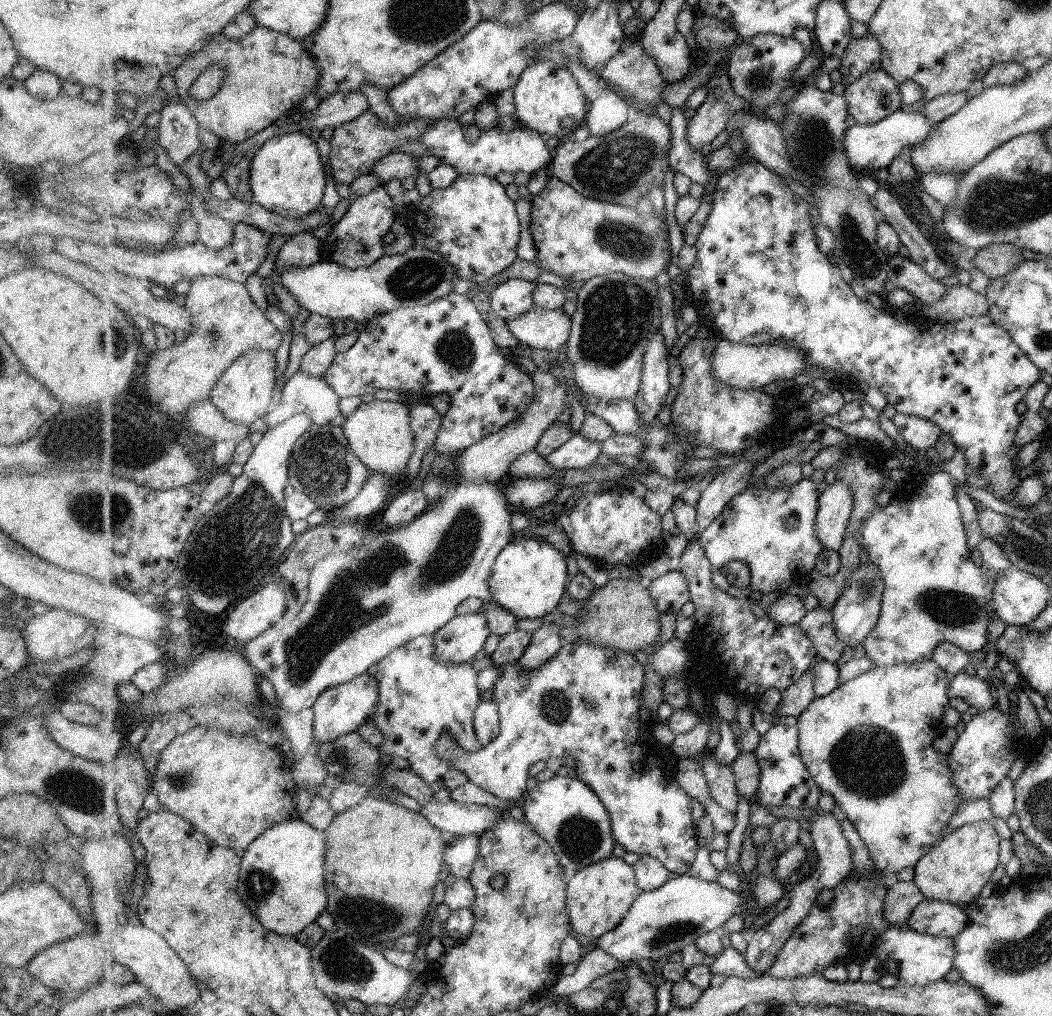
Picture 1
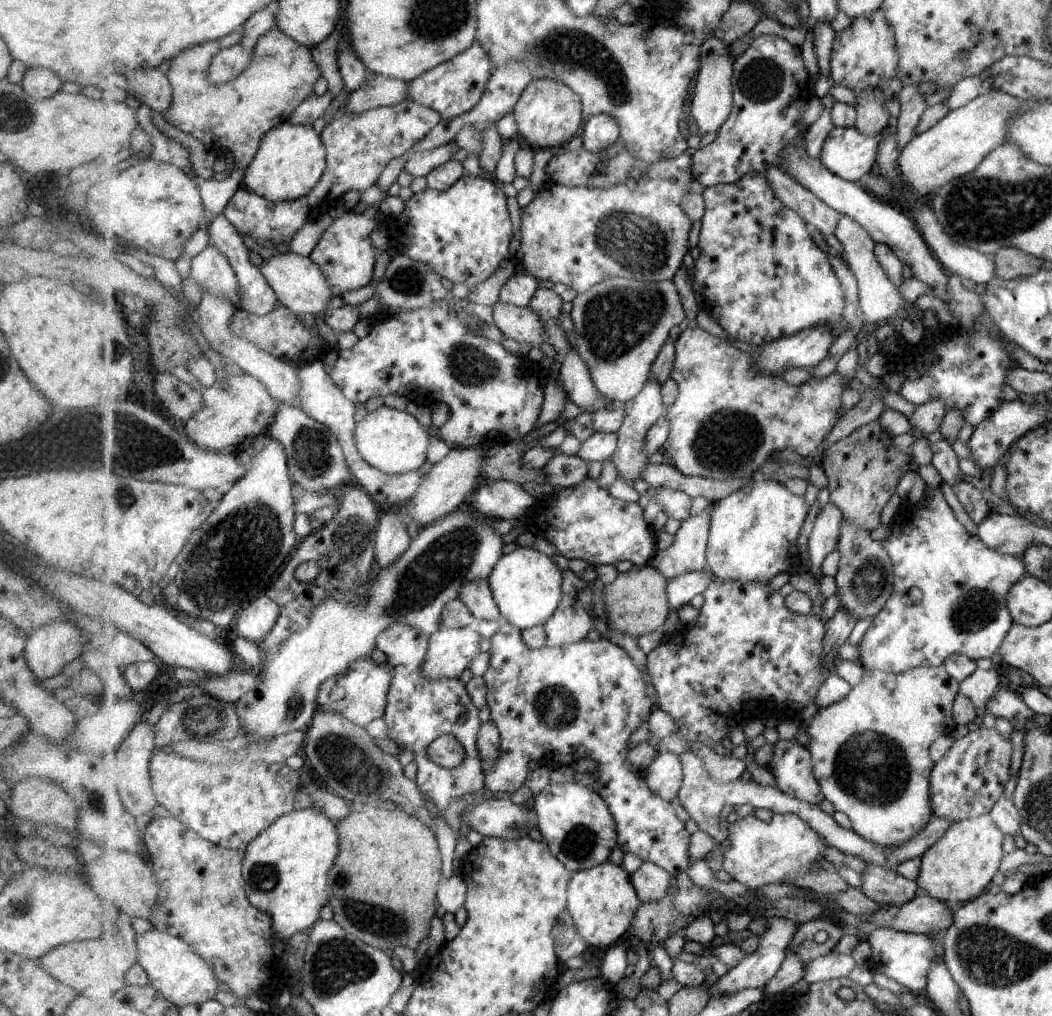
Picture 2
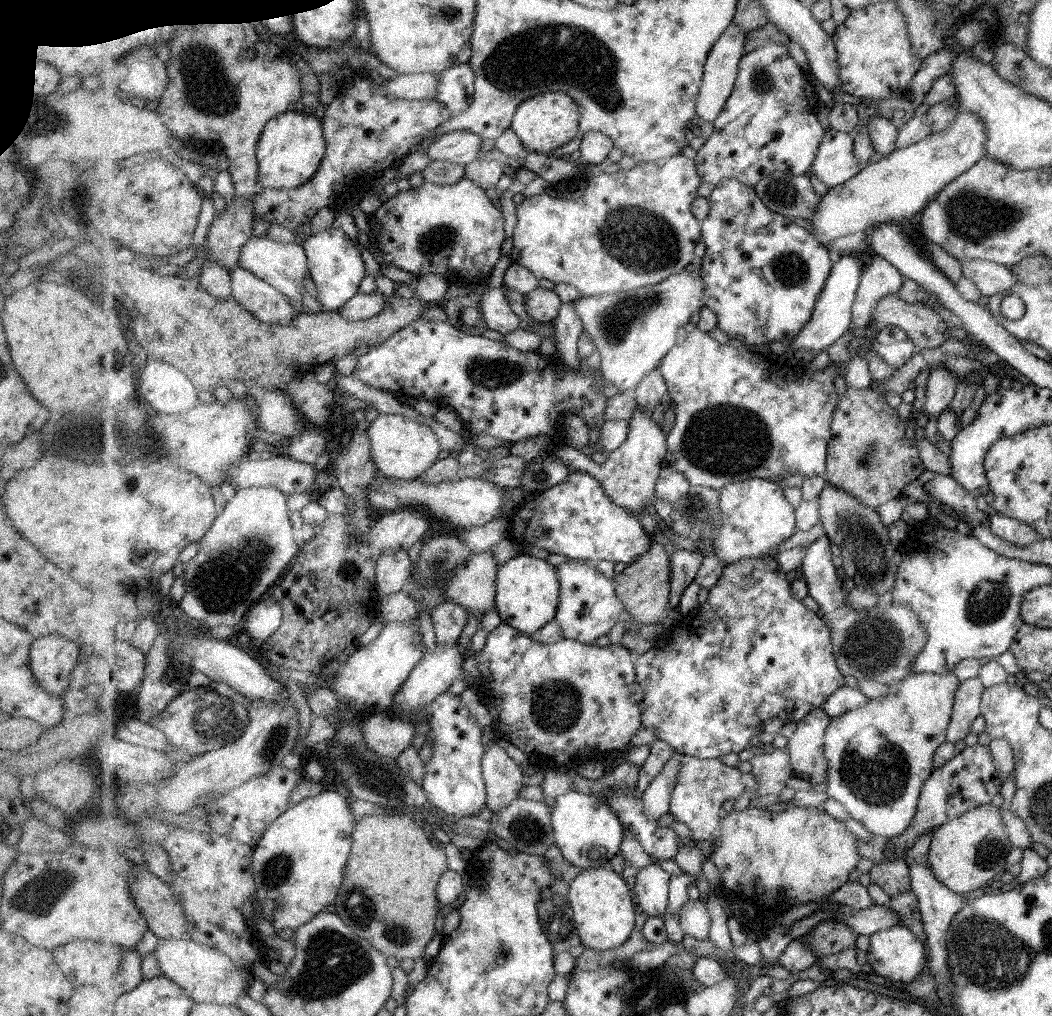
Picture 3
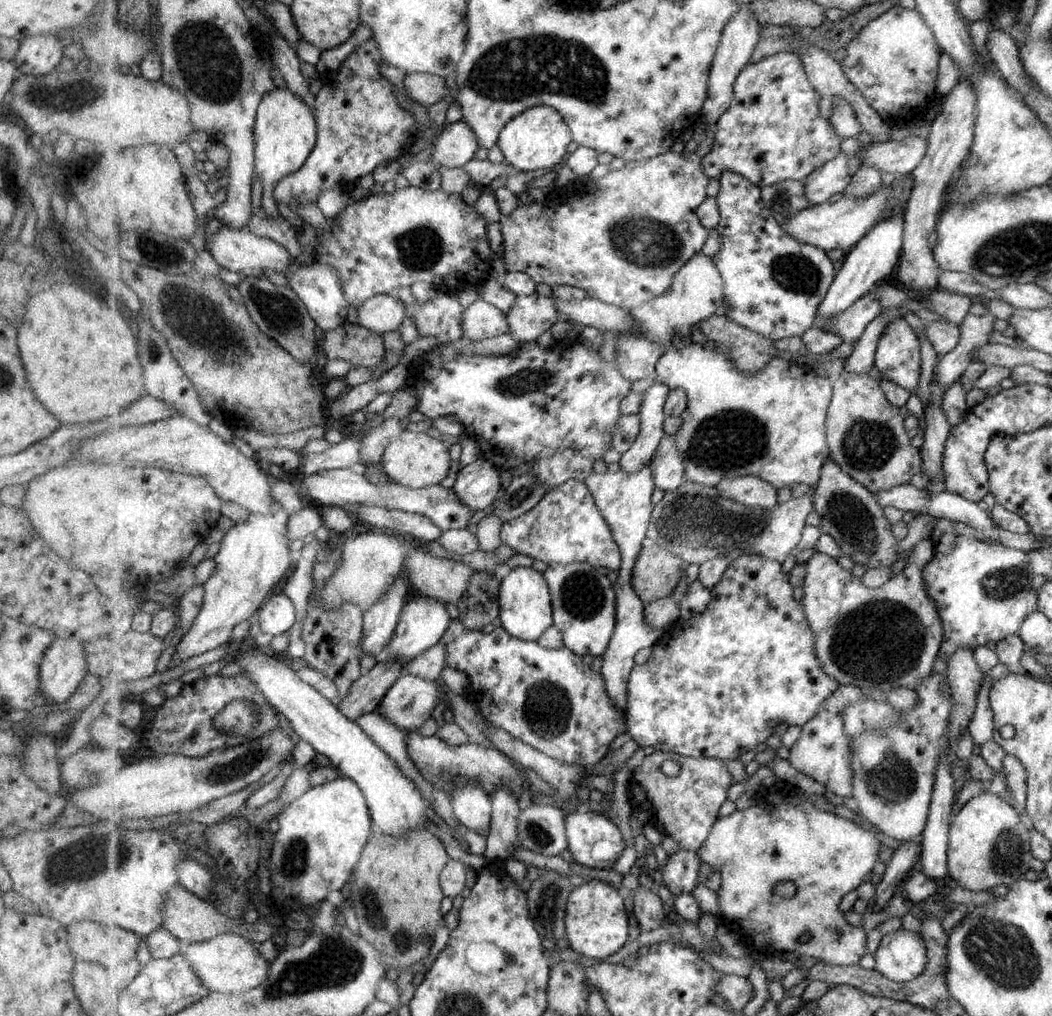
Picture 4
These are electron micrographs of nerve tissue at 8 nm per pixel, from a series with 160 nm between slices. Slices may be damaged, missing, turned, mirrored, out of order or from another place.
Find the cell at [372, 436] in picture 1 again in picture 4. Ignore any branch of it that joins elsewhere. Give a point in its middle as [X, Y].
[415, 460]

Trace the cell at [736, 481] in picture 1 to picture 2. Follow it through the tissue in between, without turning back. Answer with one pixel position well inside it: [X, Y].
[689, 553]

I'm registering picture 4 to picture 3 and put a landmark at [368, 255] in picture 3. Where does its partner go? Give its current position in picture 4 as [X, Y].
[361, 264]

